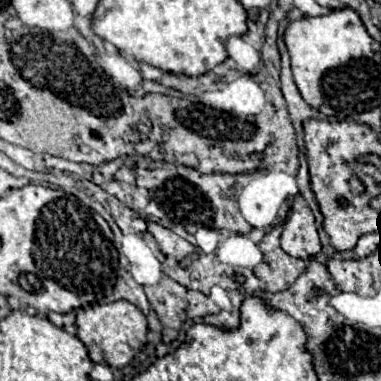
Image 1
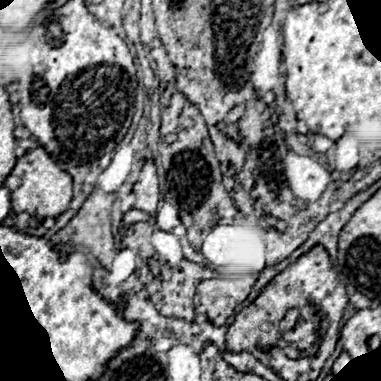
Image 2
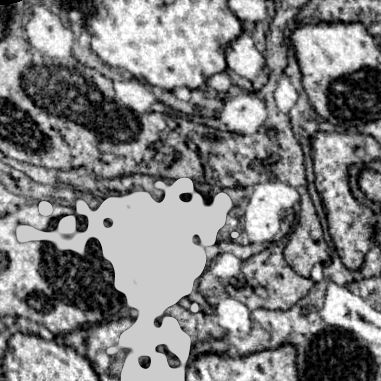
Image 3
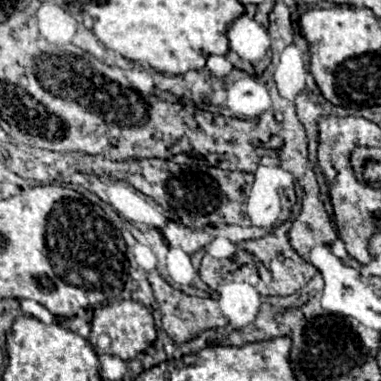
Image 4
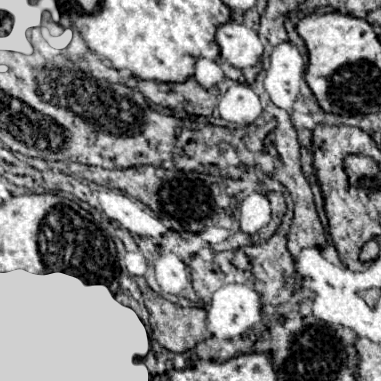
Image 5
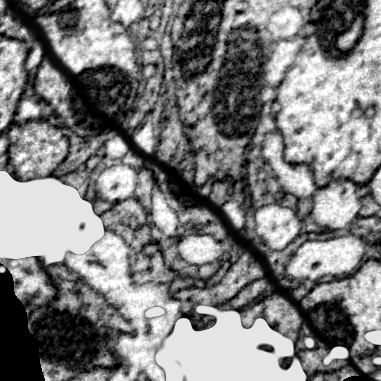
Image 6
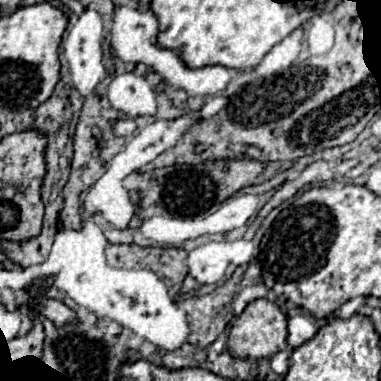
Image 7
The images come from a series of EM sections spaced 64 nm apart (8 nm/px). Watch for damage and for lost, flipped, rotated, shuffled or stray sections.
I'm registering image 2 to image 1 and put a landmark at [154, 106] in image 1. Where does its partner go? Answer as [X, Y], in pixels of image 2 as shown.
[256, 106]

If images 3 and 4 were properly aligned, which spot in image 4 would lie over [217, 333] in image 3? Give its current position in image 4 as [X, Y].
[219, 315]

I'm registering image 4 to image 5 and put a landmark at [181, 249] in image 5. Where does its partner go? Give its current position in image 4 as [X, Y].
[189, 243]

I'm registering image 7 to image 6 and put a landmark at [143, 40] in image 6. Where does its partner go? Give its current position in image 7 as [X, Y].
[347, 171]

